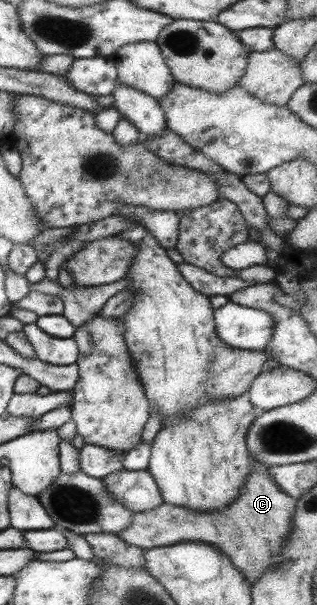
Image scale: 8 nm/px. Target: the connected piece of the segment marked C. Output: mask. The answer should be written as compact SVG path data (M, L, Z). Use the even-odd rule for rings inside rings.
M252 460L252 469L237 500L220 511L206 513L162 504L153 510L132 513L130 523L115 536L125 544L144 551L177 543L207 543L224 554L251 586L256 578L260 578L260 574L264 574L264 570L274 568L280 562L281 547L289 534L295 508L295 500L272 483L267 468L266 464Z

